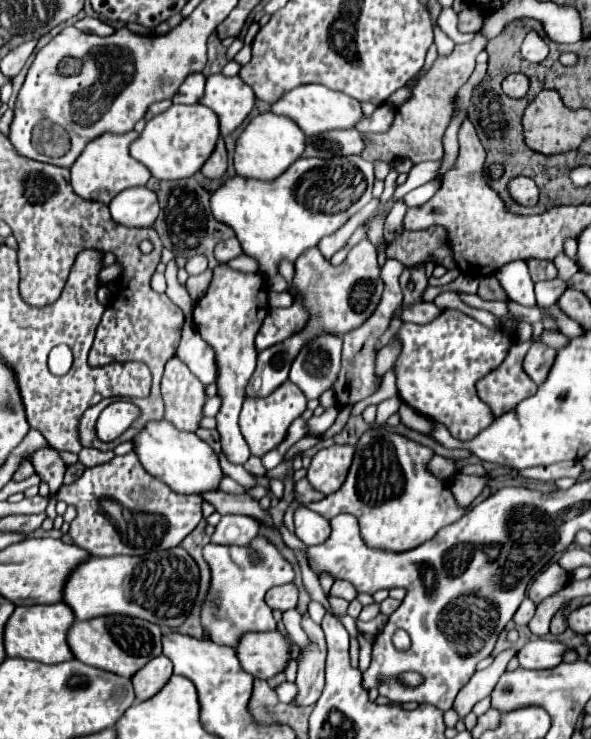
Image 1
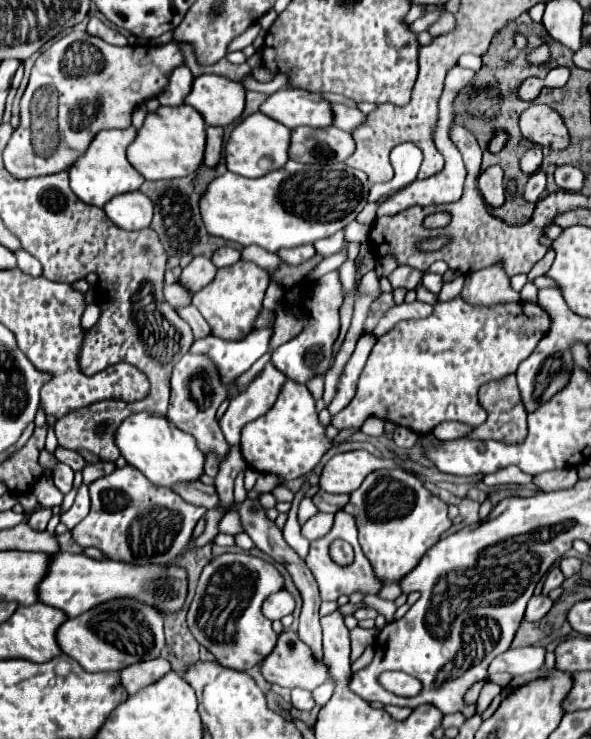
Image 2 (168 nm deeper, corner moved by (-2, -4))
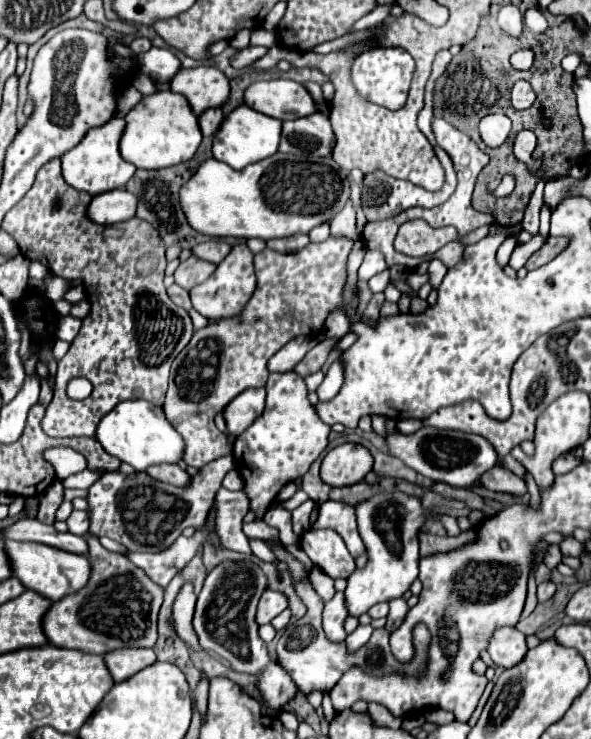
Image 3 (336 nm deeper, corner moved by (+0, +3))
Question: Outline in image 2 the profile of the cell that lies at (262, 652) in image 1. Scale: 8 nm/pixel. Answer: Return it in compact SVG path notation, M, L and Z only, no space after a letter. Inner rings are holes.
M282 631L278 635L278 643L270 655L260 661L260 673L272 685L280 687L300 687L300 689L316 689L328 679L326 665L312 657L308 645L304 645L296 631Z

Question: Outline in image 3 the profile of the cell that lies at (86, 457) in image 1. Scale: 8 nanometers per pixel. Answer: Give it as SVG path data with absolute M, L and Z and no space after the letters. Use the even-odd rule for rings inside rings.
M86 468L84 472L78 472L76 476L66 478L62 484L64 484L64 488L90 488L98 478L100 478L98 474L94 474L92 470Z

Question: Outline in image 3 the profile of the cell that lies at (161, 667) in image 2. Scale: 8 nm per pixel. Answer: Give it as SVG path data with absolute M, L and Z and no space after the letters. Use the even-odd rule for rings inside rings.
M152 648L146 650L112 650L110 654L104 654L104 662L114 678L114 682L122 682L142 668L156 662L156 654Z

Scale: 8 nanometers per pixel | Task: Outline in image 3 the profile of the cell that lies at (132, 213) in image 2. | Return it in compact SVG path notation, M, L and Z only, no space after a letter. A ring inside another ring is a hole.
M124 188L102 192L100 196L94 196L90 200L88 218L102 226L126 222L136 216L136 204L138 198L134 198L134 194Z

